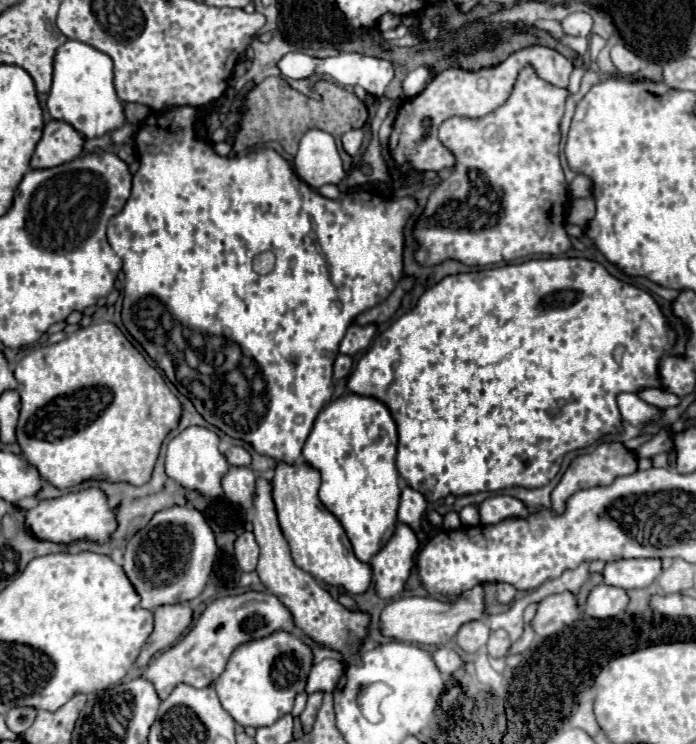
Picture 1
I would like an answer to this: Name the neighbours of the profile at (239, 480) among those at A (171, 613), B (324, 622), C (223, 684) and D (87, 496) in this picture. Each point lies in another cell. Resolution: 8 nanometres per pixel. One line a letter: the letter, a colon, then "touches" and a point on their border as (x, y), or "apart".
A: apart
B: touches (254, 496)
C: apart
D: apart

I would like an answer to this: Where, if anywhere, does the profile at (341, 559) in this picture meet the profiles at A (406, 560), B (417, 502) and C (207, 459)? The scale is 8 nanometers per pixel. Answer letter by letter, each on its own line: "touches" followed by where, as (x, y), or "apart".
A: touches (371, 573)
B: apart
C: apart

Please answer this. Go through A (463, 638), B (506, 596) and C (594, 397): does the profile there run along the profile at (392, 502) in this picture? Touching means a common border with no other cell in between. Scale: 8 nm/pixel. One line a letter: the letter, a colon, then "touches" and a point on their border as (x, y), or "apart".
A: apart
B: apart
C: touches (395, 425)

